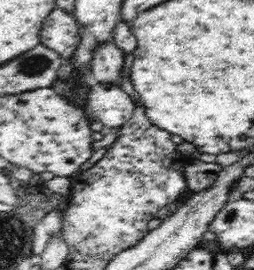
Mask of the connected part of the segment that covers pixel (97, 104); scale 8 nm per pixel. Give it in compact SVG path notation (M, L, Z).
M111 82L92 83L88 92L88 114L105 128L120 127L133 117L131 96Z

